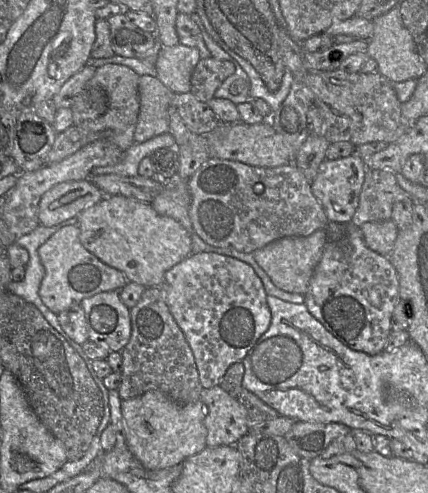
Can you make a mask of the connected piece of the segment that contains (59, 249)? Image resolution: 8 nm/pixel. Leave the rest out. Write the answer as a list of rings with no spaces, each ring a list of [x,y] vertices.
[[[67,225],[57,230],[38,248],[45,273],[39,287],[39,296],[45,306],[56,315],[84,298],[100,292],[120,291],[128,279],[124,273],[102,262],[80,242],[78,225]]]

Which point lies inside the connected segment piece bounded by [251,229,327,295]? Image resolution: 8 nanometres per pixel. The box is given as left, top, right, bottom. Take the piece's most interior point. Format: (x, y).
(290, 261)

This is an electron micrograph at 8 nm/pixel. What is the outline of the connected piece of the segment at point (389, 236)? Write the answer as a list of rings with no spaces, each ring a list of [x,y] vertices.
[[[392,219],[366,222],[359,228],[369,249],[383,256],[391,253],[399,231]]]

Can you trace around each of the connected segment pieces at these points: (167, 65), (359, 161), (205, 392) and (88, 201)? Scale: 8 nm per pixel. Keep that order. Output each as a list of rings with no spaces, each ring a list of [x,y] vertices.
[[[180,43],[170,47],[163,46],[154,65],[157,78],[175,94],[190,92],[191,76],[200,59],[196,47]]]
[[[357,154],[335,160],[325,159],[320,164],[311,182],[311,190],[322,205],[329,222],[350,223],[359,202],[366,169],[363,159]]]
[[[219,385],[203,388],[200,400],[204,404],[208,447],[235,446],[249,432],[246,408]]]
[[[89,179],[62,182],[45,192],[39,202],[38,218],[46,227],[79,215],[105,194]]]

